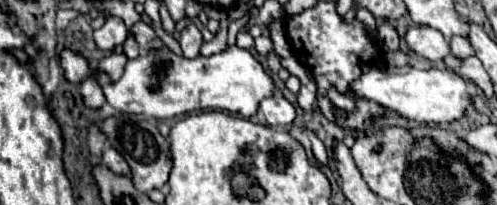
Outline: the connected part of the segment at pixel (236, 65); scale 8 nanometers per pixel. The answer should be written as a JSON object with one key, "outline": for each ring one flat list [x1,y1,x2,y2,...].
{"outline":[[231,45,217,55,195,59,179,57,167,47,155,49,127,61,123,75,117,81,111,81,105,71,95,71,95,67,91,67,91,63,81,53,71,49,63,49,59,53,59,63,69,83,81,83,89,77,95,77,103,87,111,107,123,113,145,115,151,119,173,119,203,109,223,109,241,117,251,117,255,115,259,101,273,95,275,91,273,79,263,71,261,63,247,49,237,45]]}

